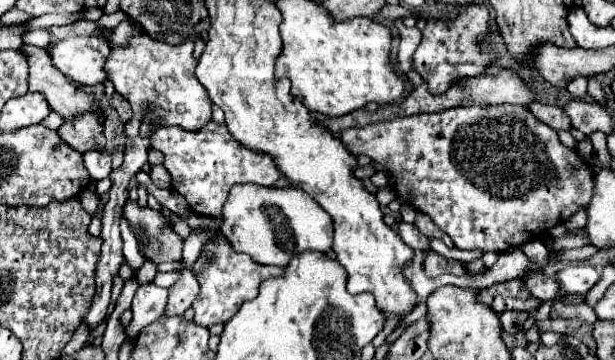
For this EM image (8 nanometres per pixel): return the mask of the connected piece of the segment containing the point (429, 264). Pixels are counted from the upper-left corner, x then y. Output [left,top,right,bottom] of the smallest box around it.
[424,251,466,277]

